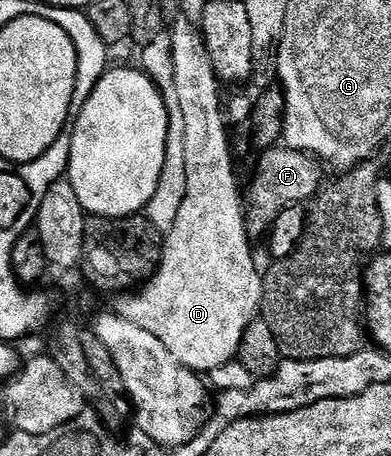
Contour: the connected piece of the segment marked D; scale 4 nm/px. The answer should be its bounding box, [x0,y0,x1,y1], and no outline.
[116,19,263,373]

